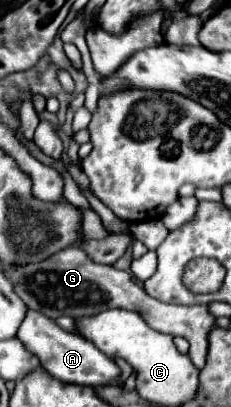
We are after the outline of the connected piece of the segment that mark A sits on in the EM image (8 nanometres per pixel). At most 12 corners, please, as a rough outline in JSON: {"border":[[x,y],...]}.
{"border":[[27,310],[17,336],[61,382],[105,386],[121,368]]}

